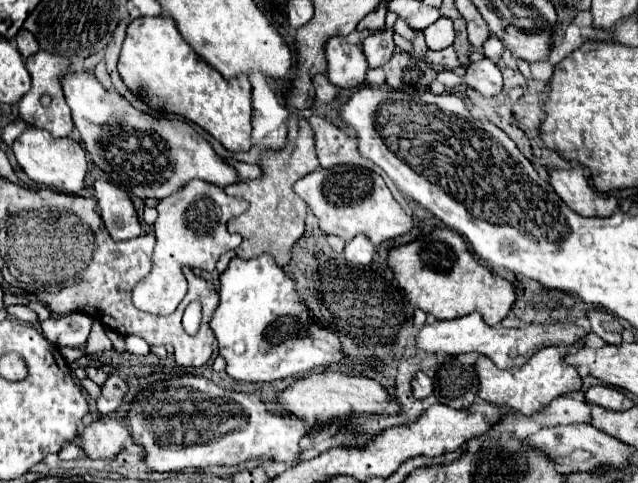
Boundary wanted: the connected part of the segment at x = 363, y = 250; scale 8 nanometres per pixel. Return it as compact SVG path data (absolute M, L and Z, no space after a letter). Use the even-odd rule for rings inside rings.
M356 236L352 238L348 244L346 244L346 250L344 250L344 256L348 262L352 264L358 264L358 266L366 266L372 262L374 258L374 250L376 246L366 238L366 236Z

